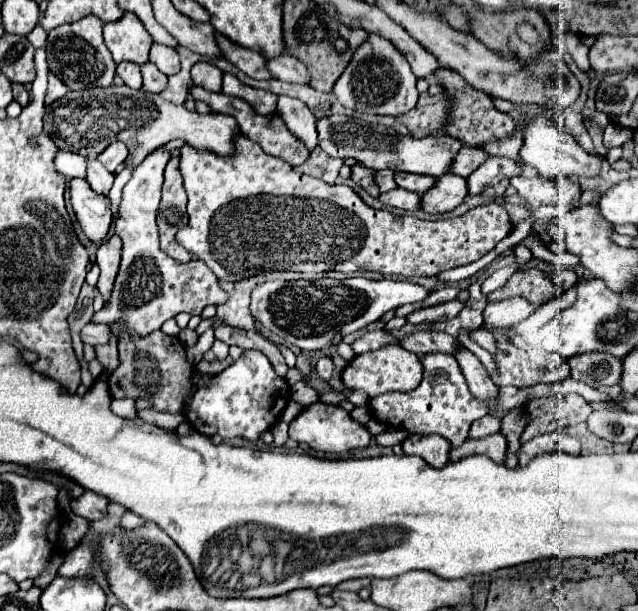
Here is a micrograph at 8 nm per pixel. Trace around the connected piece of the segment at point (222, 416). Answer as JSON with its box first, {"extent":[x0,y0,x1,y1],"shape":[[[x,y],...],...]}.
{"extent":[184,351,288,441],"shape":[[[244,351],[238,361],[212,379],[210,387],[194,393],[194,399],[184,415],[194,431],[202,435],[220,435],[222,439],[242,437],[256,441],[262,431],[278,423],[288,399],[288,383],[278,379],[272,365],[268,365],[268,357],[262,351]]]}

